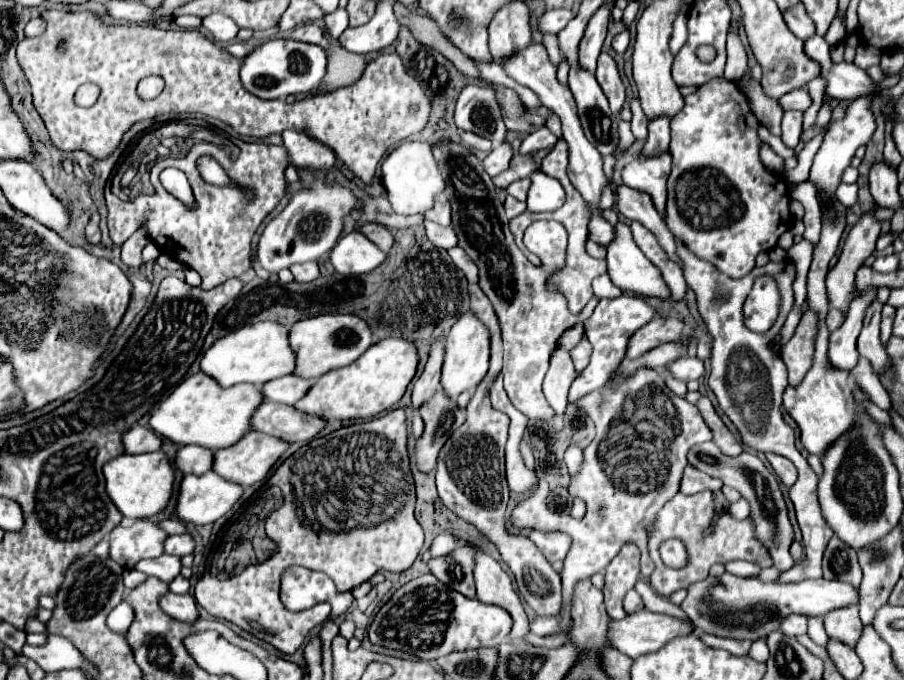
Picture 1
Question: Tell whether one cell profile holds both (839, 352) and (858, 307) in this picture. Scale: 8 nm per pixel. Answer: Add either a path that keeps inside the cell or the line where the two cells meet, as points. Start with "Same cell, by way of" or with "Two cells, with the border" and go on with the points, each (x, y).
Same cell, by way of (848, 330)

